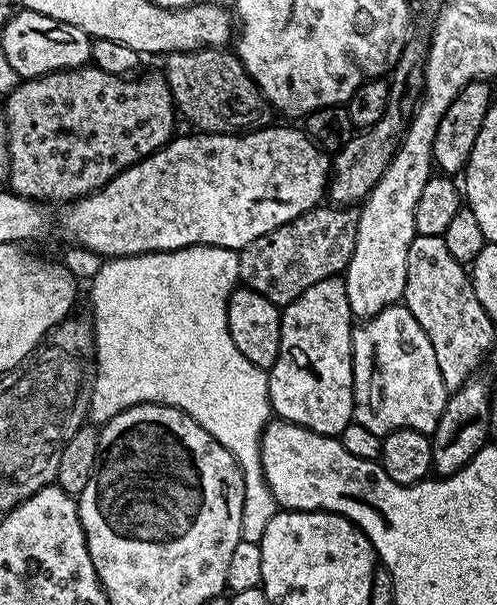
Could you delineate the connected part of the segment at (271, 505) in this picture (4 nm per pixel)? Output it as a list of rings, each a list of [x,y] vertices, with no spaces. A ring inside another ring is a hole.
[[[189,246],[179,250],[165,250],[164,252],[152,252],[151,254],[111,258],[101,263],[103,266],[95,272],[94,283],[90,286],[90,306],[94,310],[100,309],[106,294],[114,294],[119,290],[122,293],[122,330],[124,333],[131,334],[134,337],[134,342],[124,343],[122,350],[126,354],[146,354],[146,362],[125,362],[122,359],[121,352],[117,350],[117,336],[114,334],[108,335],[106,338],[106,354],[99,353],[96,358],[97,366],[94,372],[94,387],[90,397],[88,418],[91,423],[105,424],[108,420],[116,417],[121,410],[127,410],[133,406],[143,406],[145,402],[151,402],[157,406],[171,406],[177,410],[183,410],[188,416],[192,416],[192,420],[196,420],[196,424],[200,424],[200,428],[204,428],[204,432],[208,432],[220,444],[224,444],[224,448],[228,448],[228,452],[232,452],[232,456],[238,461],[238,467],[242,469],[242,479],[244,480],[244,508],[240,516],[242,541],[261,543],[264,532],[268,529],[268,523],[272,521],[272,516],[276,516],[280,509],[278,501],[274,499],[268,484],[264,480],[261,460],[262,433],[266,431],[266,423],[271,421],[272,418],[270,379],[267,371],[256,368],[256,364],[252,364],[252,360],[247,360],[240,353],[240,348],[236,348],[236,344],[232,344],[232,332],[228,332],[228,308],[226,305],[230,299],[230,293],[234,291],[238,282],[238,256],[239,251],[220,248],[219,246]]]

